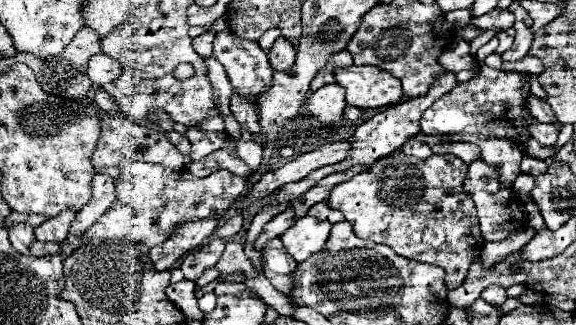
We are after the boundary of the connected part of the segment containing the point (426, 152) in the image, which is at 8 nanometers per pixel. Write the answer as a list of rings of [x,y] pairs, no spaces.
[[[418,139],[406,141],[404,147],[402,147],[402,151],[404,151],[406,155],[414,155],[414,157],[418,157],[418,159],[426,159],[426,157],[432,155],[430,145],[428,145],[428,143],[422,143],[422,141],[418,141]]]

